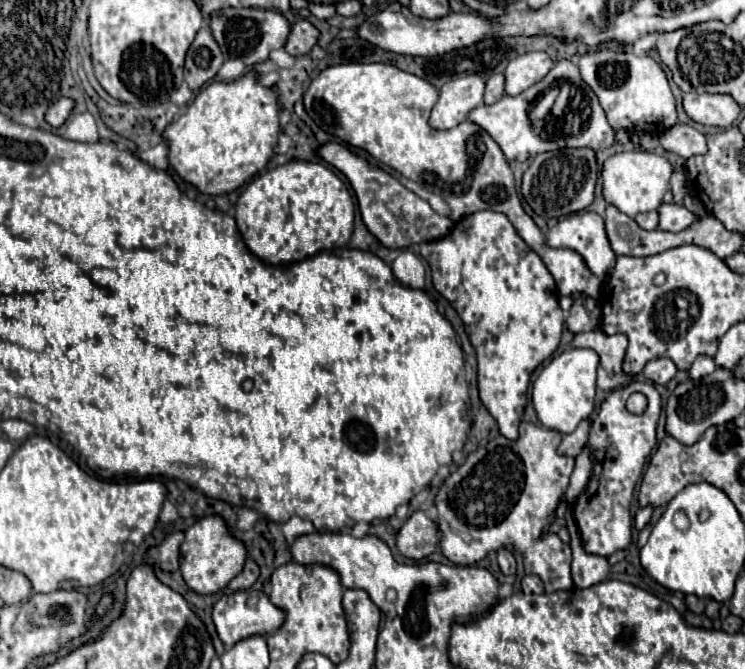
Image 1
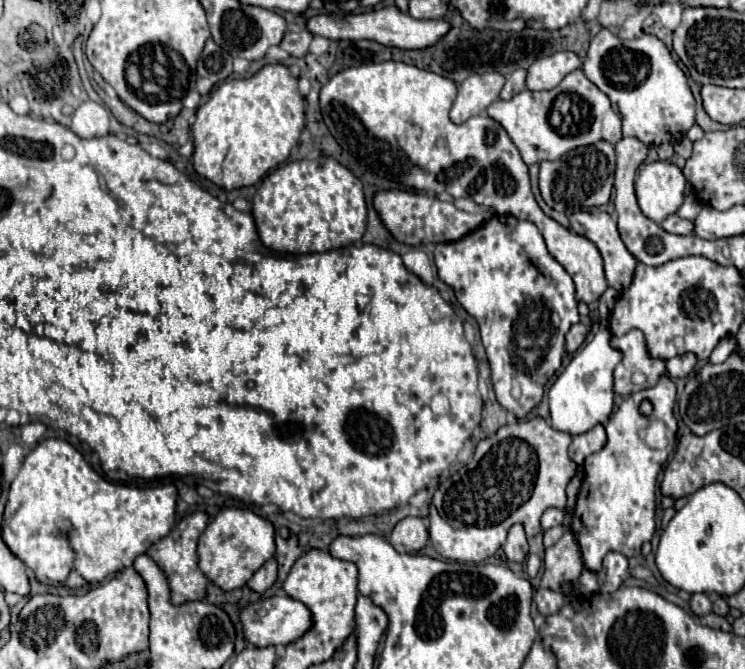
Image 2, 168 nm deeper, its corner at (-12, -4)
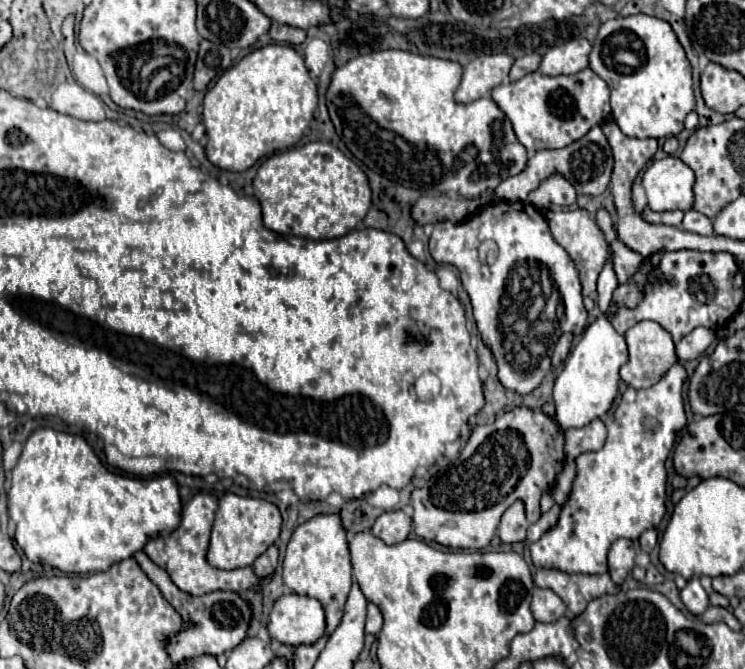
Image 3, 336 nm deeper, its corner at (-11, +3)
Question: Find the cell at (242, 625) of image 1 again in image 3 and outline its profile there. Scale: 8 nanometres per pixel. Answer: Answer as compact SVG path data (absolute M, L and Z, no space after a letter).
M283 594L275 600L267 632L273 640L283 644L311 644L323 636L325 612L323 606L309 596Z

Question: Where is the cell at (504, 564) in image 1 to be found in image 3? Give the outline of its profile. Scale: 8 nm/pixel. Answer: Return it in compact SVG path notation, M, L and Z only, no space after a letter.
M515 502L513 506L509 506L501 518L501 524L497 528L497 536L501 538L501 542L505 544L515 544L515 542L523 542L525 534L527 534L529 522L525 518L525 506L523 502Z

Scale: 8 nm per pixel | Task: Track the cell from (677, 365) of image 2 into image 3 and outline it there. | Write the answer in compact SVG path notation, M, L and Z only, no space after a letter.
M695 328L691 334L687 334L675 346L679 362L689 362L689 360L699 358L709 348L709 344L713 342L713 338L715 338L713 330L709 330L709 328Z

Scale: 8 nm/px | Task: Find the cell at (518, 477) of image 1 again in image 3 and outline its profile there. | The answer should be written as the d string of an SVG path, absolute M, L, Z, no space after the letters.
M519 406L519 408L513 408L511 412L501 414L493 424L475 426L467 446L461 450L451 470L439 474L427 486L413 490L411 502L415 508L415 514L413 514L415 534L423 540L437 542L445 548L483 550L495 536L503 512L515 500L523 500L527 520L537 522L541 516L539 500L543 494L553 490L557 474L563 470L563 460L565 460L563 446L565 446L565 434L559 428L559 424L551 416L543 412L535 412L527 406Z

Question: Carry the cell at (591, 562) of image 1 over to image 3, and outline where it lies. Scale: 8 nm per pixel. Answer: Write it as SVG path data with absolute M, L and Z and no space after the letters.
M619 538L615 540L615 544L611 544L607 560L609 560L609 576L615 584L621 584L631 574L633 558L635 558L635 550L631 540Z

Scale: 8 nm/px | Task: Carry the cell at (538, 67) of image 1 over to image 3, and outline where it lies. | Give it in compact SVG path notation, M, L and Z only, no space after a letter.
M573 37L567 42L552 46L543 56L539 72L545 76L561 76L575 74L587 68L587 56L591 52L591 44L582 37Z

